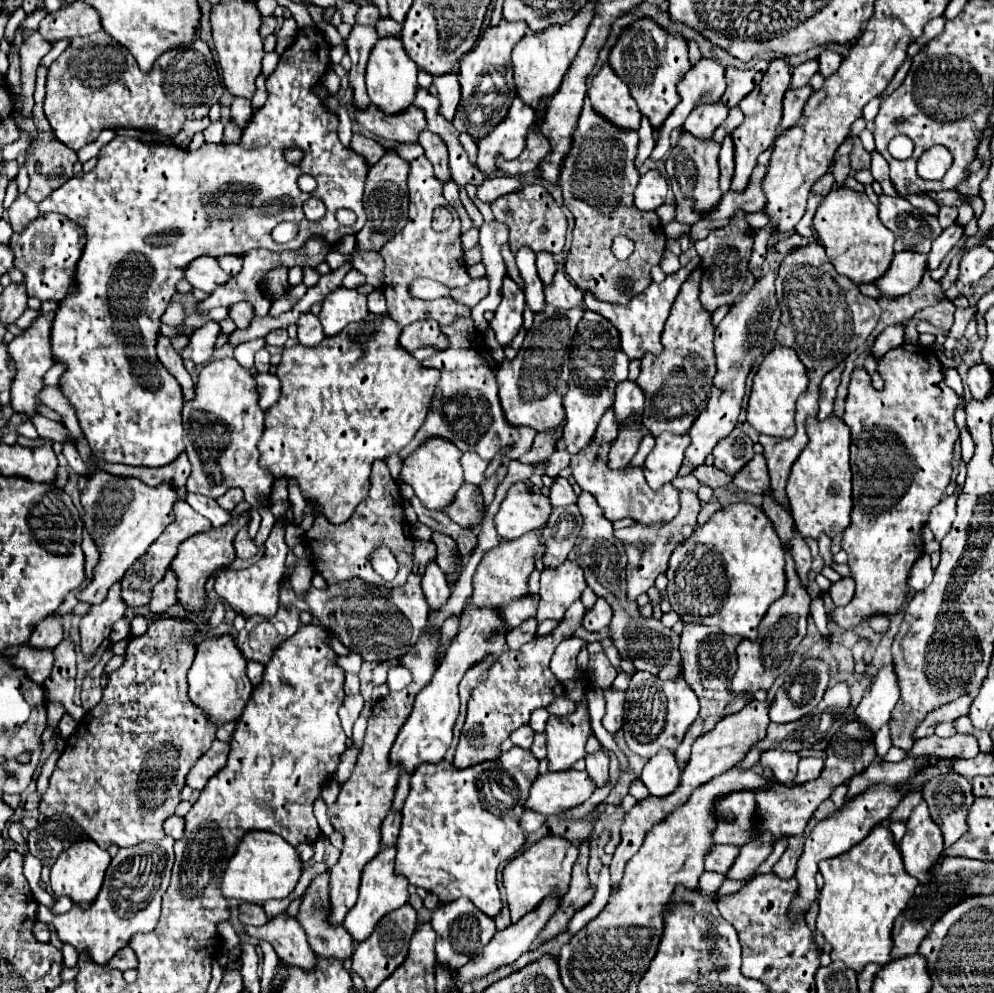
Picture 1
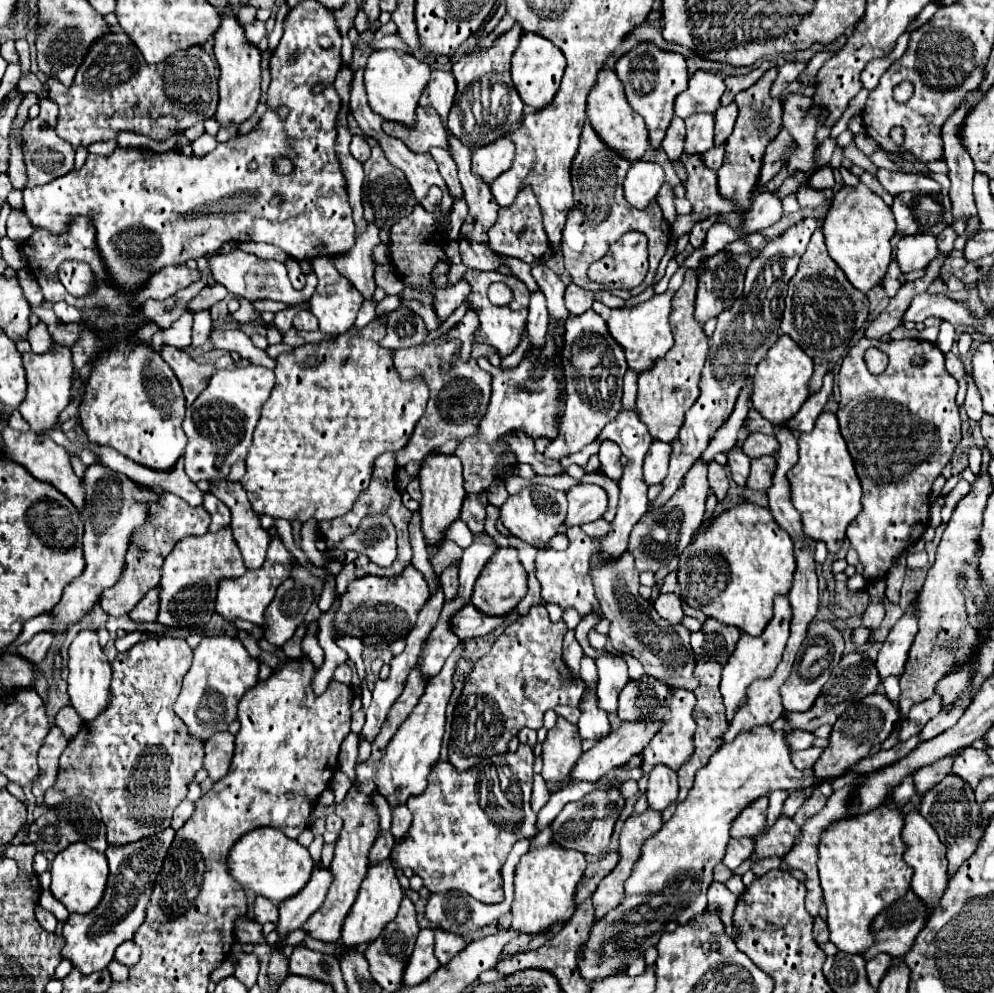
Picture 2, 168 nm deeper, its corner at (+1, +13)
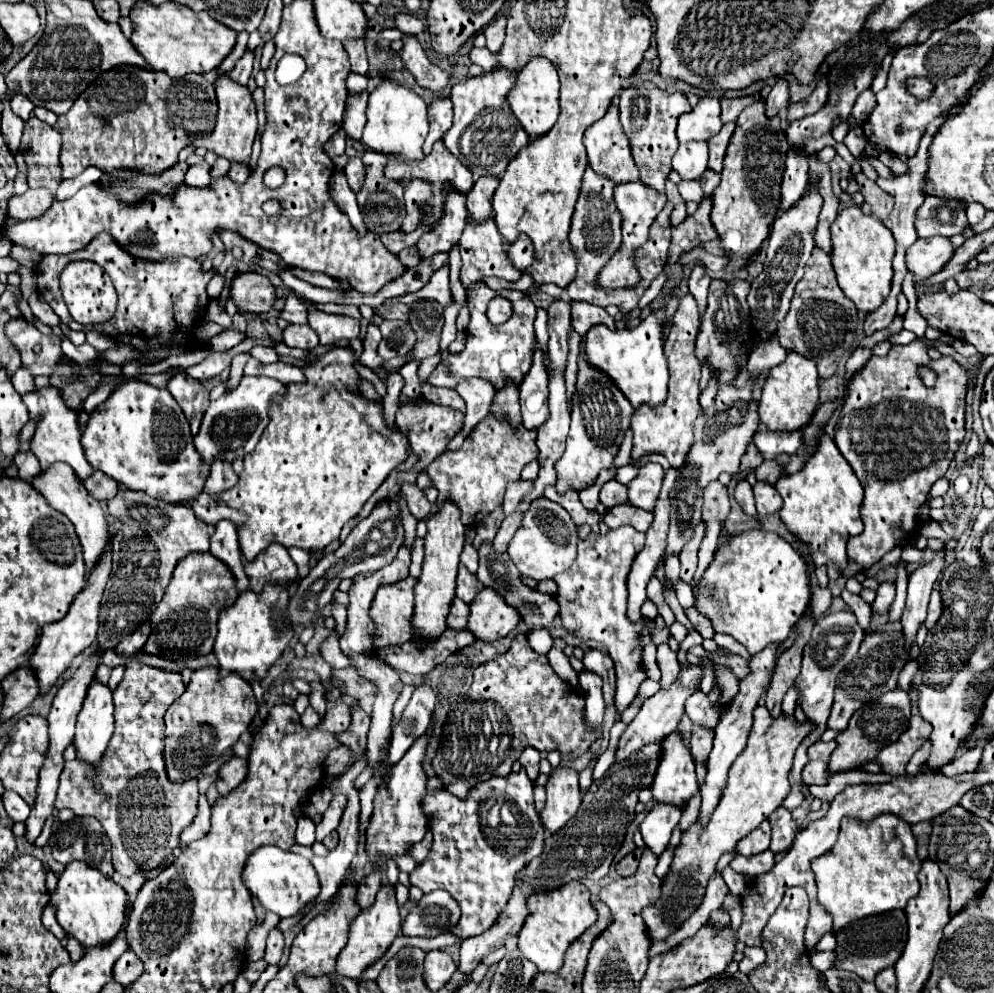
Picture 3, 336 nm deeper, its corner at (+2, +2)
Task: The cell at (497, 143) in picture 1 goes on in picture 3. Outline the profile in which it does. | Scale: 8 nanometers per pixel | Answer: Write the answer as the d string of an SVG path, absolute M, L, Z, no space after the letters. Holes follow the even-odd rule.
M486 175L486 177L480 177L474 187L468 191L468 213L470 213L470 219L474 223L480 223L484 221L486 217L492 215L492 195L494 191L498 189L498 183L500 179L498 177L492 177L492 175Z

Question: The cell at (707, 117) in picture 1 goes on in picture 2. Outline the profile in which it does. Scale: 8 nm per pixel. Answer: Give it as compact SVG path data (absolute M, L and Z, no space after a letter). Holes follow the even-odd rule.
M693 114L685 120L685 126L687 126L687 134L685 134L685 146L683 146L683 152L687 156L701 156L705 154L707 150L713 148L713 114Z

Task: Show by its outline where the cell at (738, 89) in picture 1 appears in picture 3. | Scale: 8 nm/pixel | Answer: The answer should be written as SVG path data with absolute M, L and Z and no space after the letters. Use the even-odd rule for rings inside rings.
M746 95L746 97L736 97L736 99L722 99L722 121L728 123L728 121L736 121L736 117L740 115L740 111L754 103L756 97L754 95Z

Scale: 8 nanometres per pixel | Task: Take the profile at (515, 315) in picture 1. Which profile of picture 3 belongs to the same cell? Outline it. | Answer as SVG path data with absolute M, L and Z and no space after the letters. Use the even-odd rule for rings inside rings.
M476 281L466 289L468 297L468 309L470 309L470 325L466 329L466 347L458 355L448 355L442 363L442 367L436 367L428 381L436 387L456 387L456 383L464 377L484 377L494 383L496 389L502 387L504 379L514 379L516 383L522 381L524 373L532 365L532 343L534 343L534 317L536 307L532 299L524 291L516 289L502 289L492 291L484 281ZM496 295L502 295L512 301L512 317L504 325L492 325L486 317L488 301Z

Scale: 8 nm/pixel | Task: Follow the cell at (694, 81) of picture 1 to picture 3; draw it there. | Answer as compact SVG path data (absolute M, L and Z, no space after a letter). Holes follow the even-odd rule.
M702 97L690 113L684 113L678 119L678 139L680 141L708 141L708 137L716 135L720 127L722 127L720 99Z

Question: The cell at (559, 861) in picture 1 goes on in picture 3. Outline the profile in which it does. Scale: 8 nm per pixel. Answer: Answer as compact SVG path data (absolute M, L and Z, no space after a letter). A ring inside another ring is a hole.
M570 881L560 889L532 893L526 905L530 913L518 933L518 949L538 967L538 971L558 971L562 967L568 945L598 919L596 909L590 905L590 891L580 881Z

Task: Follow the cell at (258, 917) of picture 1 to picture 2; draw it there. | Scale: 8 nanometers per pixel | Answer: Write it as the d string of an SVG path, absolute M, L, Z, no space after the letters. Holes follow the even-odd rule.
M257 896L257 900L255 900L255 920L259 924L265 924L265 922L277 922L277 918L279 918L277 906L271 900Z

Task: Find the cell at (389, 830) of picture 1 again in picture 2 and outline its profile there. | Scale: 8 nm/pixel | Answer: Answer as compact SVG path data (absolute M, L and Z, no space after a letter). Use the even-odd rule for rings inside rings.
M383 832L383 834L381 834L377 840L375 840L375 844L373 844L371 852L369 852L369 866L375 866L377 862L387 860L387 858L391 856L393 844L395 844L393 836L391 836L389 832Z

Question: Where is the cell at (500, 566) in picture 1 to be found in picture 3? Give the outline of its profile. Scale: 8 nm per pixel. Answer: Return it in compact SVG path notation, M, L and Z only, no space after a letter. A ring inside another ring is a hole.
M484 587L470 603L468 629L482 641L496 641L506 637L520 623L516 607L508 605L506 599L494 589Z

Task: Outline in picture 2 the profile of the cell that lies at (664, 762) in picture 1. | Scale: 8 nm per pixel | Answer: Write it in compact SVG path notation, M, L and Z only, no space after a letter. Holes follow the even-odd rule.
M659 764L649 774L647 804L651 810L663 812L673 802L677 802L677 774L671 768Z

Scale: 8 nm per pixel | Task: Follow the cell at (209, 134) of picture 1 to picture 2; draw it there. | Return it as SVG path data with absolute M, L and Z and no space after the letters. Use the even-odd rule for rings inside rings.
M203 134L201 138L197 138L197 140L191 144L195 156L205 156L205 154L213 152L215 146L217 146L217 140L215 140L213 136L209 136L209 134Z

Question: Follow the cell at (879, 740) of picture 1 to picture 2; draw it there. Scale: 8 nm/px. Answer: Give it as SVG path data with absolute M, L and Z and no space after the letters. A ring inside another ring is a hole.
M897 676L897 678L889 678L889 680L885 678L883 690L885 690L885 694L889 694L891 700L897 700L899 694L901 694L901 688L899 688L899 676Z

